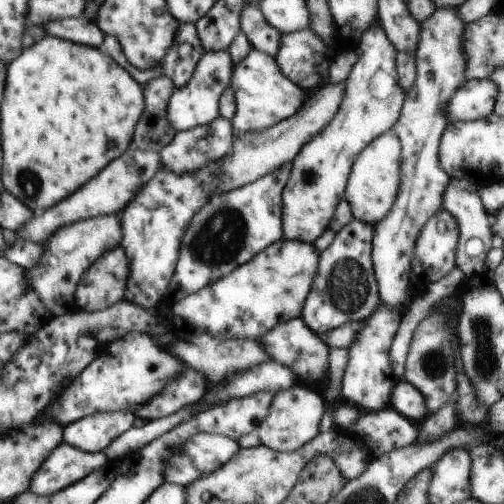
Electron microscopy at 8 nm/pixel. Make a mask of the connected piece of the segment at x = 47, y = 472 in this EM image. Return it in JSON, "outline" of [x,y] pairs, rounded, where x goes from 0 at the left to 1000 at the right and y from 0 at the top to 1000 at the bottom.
{"outline":[[[133,879],[115,881],[97,905],[60,956],[56,974],[65,980],[101,984],[143,960],[153,960],[190,929],[216,919],[206,895],[171,899]]]}

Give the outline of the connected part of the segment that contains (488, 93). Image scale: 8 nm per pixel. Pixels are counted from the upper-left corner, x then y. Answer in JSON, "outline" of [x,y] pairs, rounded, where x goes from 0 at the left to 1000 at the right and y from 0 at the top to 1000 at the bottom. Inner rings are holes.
{"outline":[[[929,159],[885,206],[885,234],[891,242],[964,234],[978,226],[986,192],[988,175],[976,159]]]}

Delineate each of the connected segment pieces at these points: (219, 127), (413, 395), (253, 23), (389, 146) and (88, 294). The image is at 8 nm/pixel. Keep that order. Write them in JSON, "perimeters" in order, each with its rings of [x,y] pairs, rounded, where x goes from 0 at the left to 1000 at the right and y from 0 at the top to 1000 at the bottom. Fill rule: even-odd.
{"perimeters":[[[[440,232],[429,234],[409,248],[397,248],[369,260],[353,260],[337,286],[329,286],[317,298],[319,331],[345,341],[345,345],[349,341],[353,345],[381,345],[381,341],[405,333],[413,321],[435,317],[452,306],[460,296],[466,264],[458,238]]],[[[792,754],[780,772],[774,808],[813,833],[837,833],[851,821],[837,778],[804,754]]],[[[496,4],[484,12],[476,28],[476,56],[480,71],[488,71],[504,95],[548,113],[556,95],[558,65],[536,52],[516,18]]],[[[772,260],[742,274],[738,284],[710,306],[685,375],[685,391],[698,415],[700,433],[724,438],[726,444],[746,444],[770,425],[794,381],[796,313],[794,278]]],[[[218,492],[206,500],[187,524],[163,544],[155,560],[149,591],[151,603],[171,619],[206,615],[238,599],[246,587],[246,556],[254,556],[254,528],[250,504],[242,492]],[[250,528],[250,552],[246,552]]]]}

